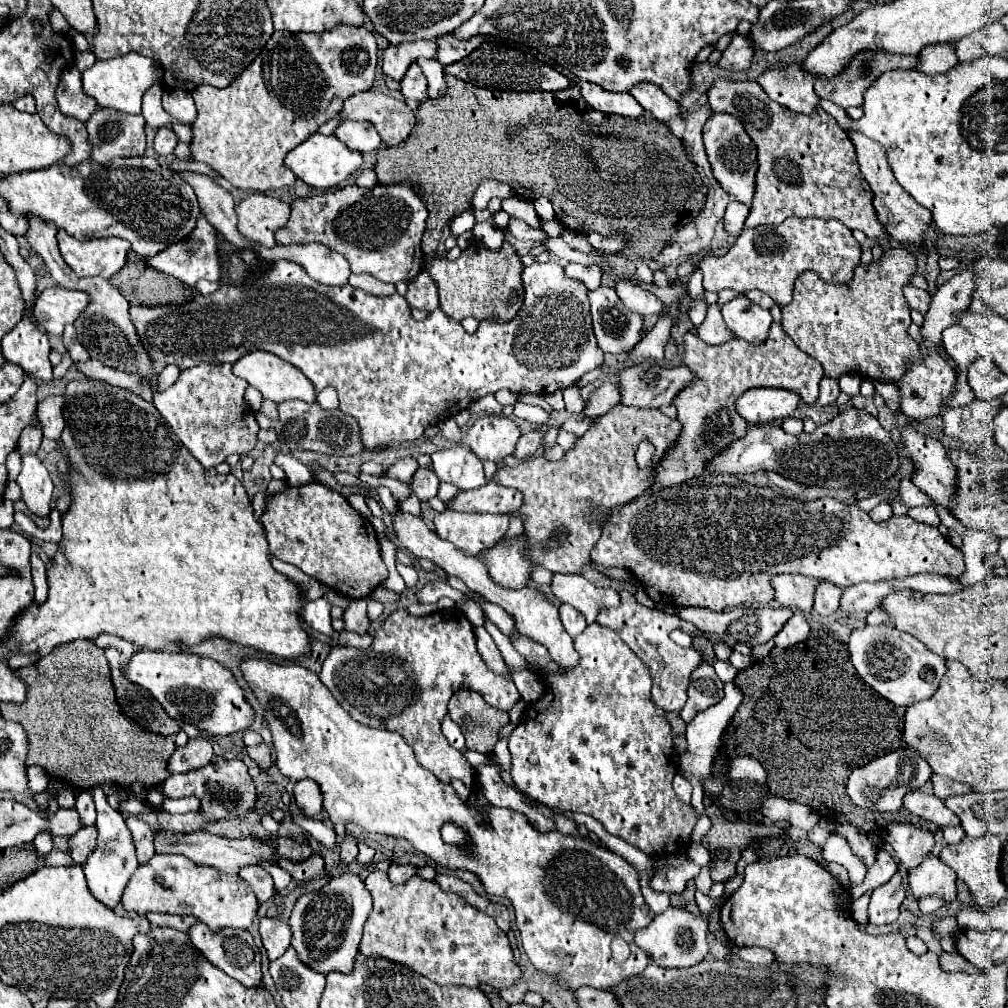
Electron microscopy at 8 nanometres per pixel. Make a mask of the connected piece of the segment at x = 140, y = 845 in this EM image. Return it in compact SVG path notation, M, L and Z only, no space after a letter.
M131 815L125 823L133 835L133 845L135 845L139 863L147 863L147 859L151 859L155 855L155 849L153 849L155 829L149 827L141 817L135 817L135 815Z

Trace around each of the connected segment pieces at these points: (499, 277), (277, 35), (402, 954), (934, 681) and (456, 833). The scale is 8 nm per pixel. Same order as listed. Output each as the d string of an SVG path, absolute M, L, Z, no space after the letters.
M473 239L467 249L461 251L459 259L447 261L445 257L435 257L429 263L429 273L437 281L441 309L455 321L463 317L475 317L477 321L495 319L509 321L517 315L523 305L523 283L521 283L523 263L519 263L519 255L505 241L501 249L491 251L479 239Z
M337 25L323 33L289 33L275 31L257 59L235 79L229 87L217 89L211 85L199 85L193 91L197 105L197 119L191 123L191 159L207 163L213 171L225 177L233 187L243 191L271 191L281 187L293 187L295 175L285 169L285 155L311 137L321 123L327 123L341 103L357 91L373 87L377 69L377 41L365 27Z
M371 871L365 879L365 887L373 897L373 911L365 923L363 939L359 943L359 951L363 955L407 965L409 969L425 975L437 985L479 987L479 983L489 983L493 989L499 991L501 987L511 987L515 981L521 979L521 969L513 959L507 935L501 935L497 923L493 923L493 919L483 911L477 911L473 905L469 905L461 895L447 893L437 887L435 881L419 877L411 877L409 881L395 885L383 871Z
M861 627L855 629L849 641L849 661L857 677L877 695L893 705L913 705L929 699L945 675L945 659L927 651L921 641L895 627Z
M447 823L441 833L443 833L443 841L445 841L445 843L451 843L451 845L455 845L455 843L465 843L465 841L467 841L465 831L461 831L461 829L459 829L457 825L453 825L453 823Z

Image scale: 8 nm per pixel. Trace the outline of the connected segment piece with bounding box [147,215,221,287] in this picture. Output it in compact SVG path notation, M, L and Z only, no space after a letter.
M199 215L197 219L197 227L193 229L193 233L175 243L175 245L169 245L165 251L157 253L155 257L147 259L147 263L151 267L155 267L157 271L165 273L165 275L171 275L175 279L181 279L183 283L187 283L189 287L193 287L199 279L207 279L207 281L217 281L219 275L221 275L221 265L219 265L219 239L217 239L217 231L213 225L209 225L209 221Z

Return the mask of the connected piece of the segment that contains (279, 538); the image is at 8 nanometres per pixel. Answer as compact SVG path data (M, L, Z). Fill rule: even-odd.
M313 481L301 487L287 487L283 493L273 495L261 523L269 551L277 559L299 567L309 577L315 577L345 597L365 599L389 575L373 525L363 519L341 493L321 483Z

